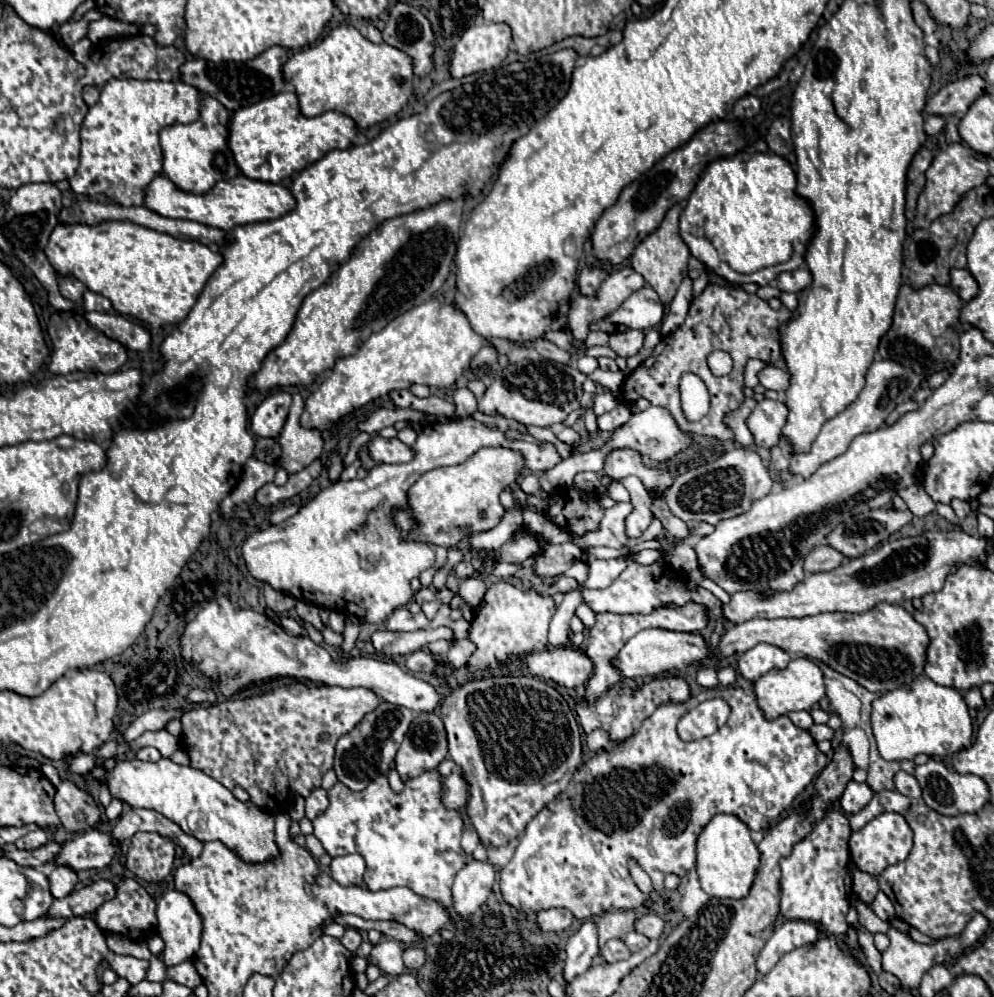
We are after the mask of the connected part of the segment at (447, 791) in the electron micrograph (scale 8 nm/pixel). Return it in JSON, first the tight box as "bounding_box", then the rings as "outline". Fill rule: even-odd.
{"bounding_box":[443,771,469,809],"outline":[[[453,771],[443,783],[443,805],[449,809],[465,809],[469,801],[469,783],[461,771]]]}

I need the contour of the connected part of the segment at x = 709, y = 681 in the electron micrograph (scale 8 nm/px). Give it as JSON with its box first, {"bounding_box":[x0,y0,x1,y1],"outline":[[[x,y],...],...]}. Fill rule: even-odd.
{"bounding_box":[697,663,717,687],"outline":[[[705,663],[697,671],[697,683],[703,687],[715,687],[717,683],[717,669],[711,663]]]}

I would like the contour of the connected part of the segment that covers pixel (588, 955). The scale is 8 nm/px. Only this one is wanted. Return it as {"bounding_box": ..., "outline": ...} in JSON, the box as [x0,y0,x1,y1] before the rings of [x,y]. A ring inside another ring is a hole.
{"bounding_box":[565,919,599,981],"outline":[[[587,919],[581,923],[575,935],[569,937],[567,941],[567,961],[565,961],[565,981],[571,981],[573,977],[585,973],[593,959],[599,953],[599,931],[597,931],[597,921]]]}

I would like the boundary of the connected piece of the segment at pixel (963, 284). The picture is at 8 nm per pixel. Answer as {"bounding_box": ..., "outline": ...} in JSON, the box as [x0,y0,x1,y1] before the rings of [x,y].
{"bounding_box":[951,269,977,301],"outline":[[[951,269],[951,289],[963,301],[969,301],[977,295],[977,283],[967,269]]]}

